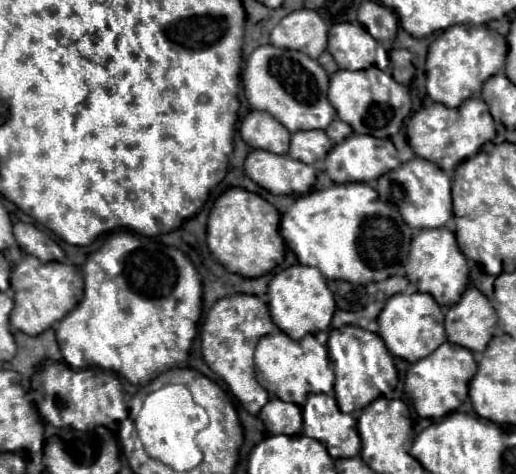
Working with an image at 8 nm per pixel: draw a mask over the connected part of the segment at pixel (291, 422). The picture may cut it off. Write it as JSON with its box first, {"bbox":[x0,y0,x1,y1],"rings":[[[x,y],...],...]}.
{"bbox":[259,399,303,435],"rings":[[[271,399],[259,413],[267,431],[273,435],[299,435],[303,429],[301,407],[295,403],[285,403],[281,399]]]}

